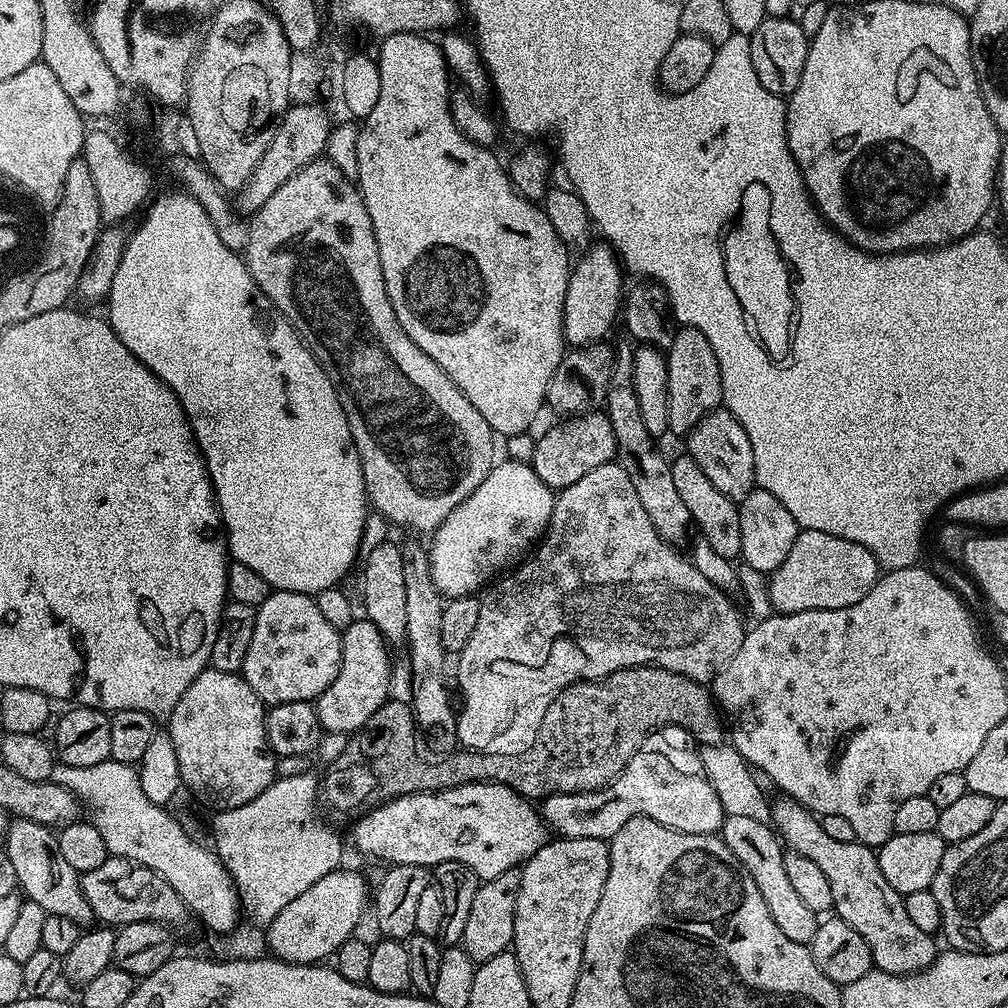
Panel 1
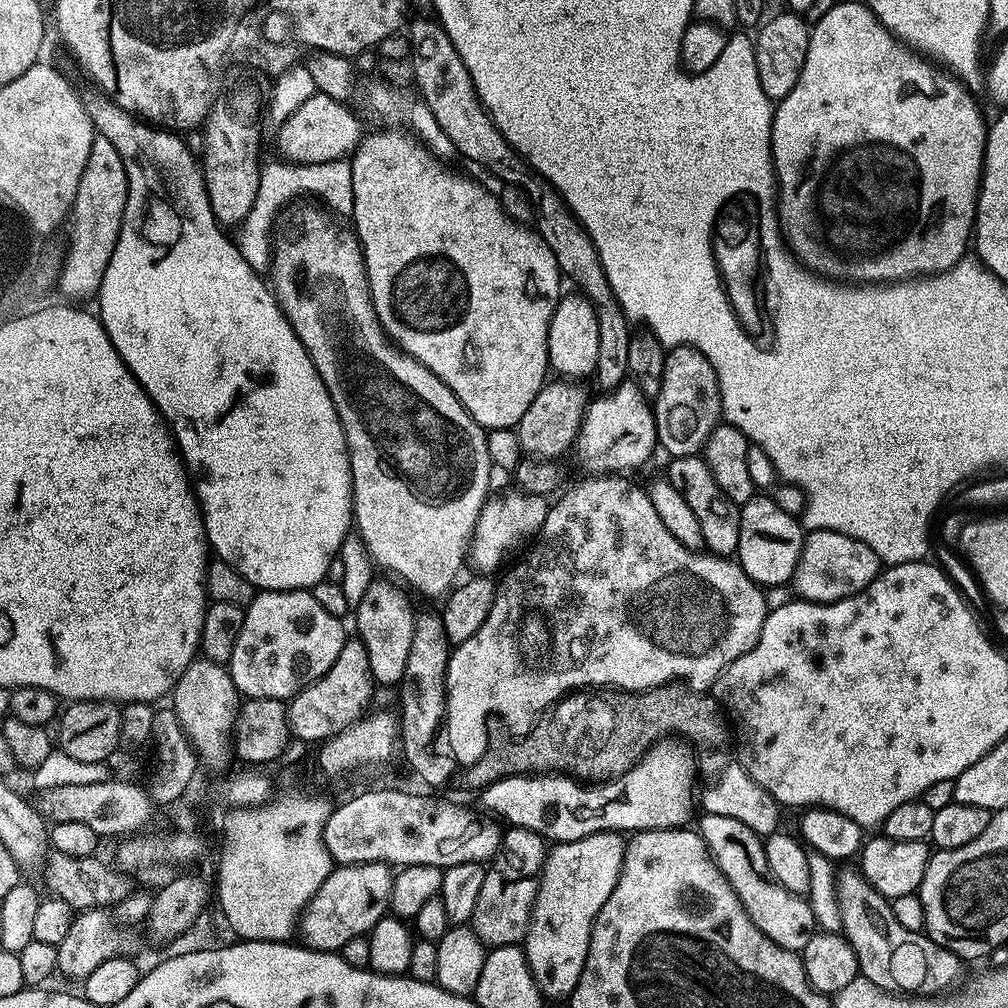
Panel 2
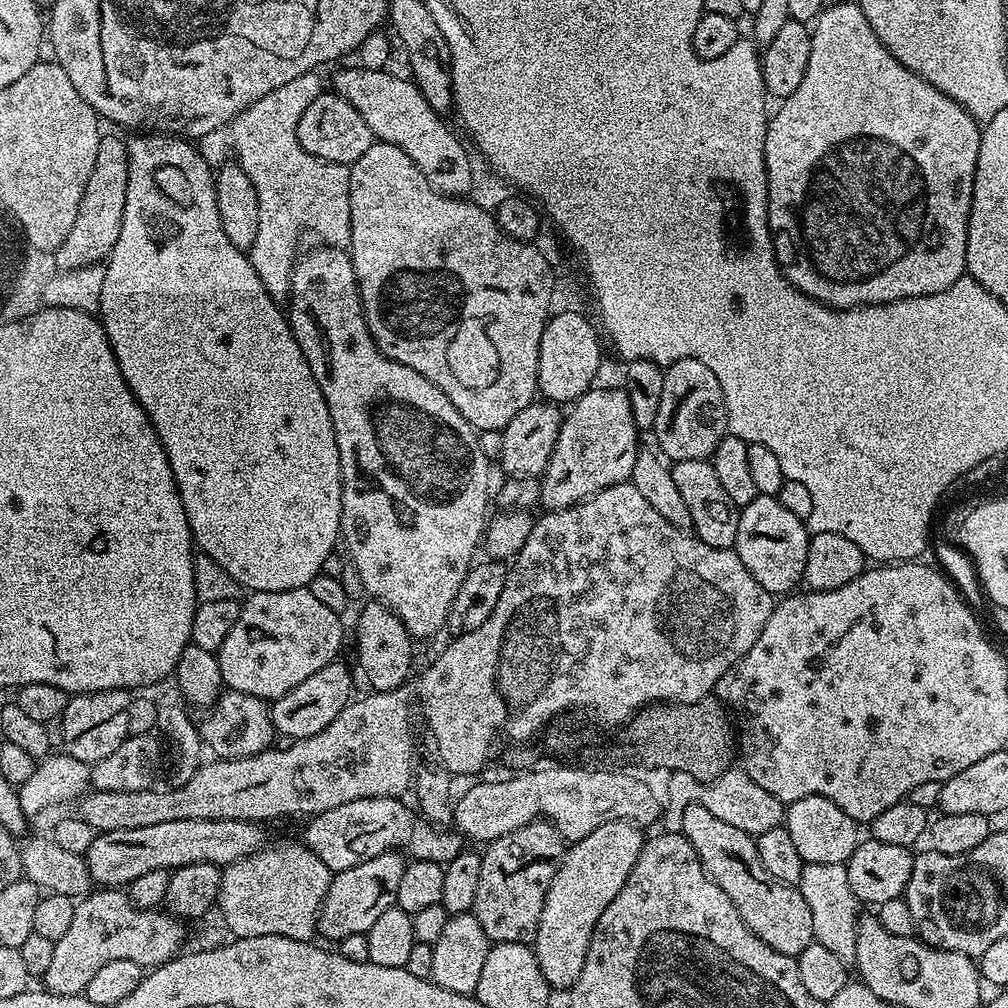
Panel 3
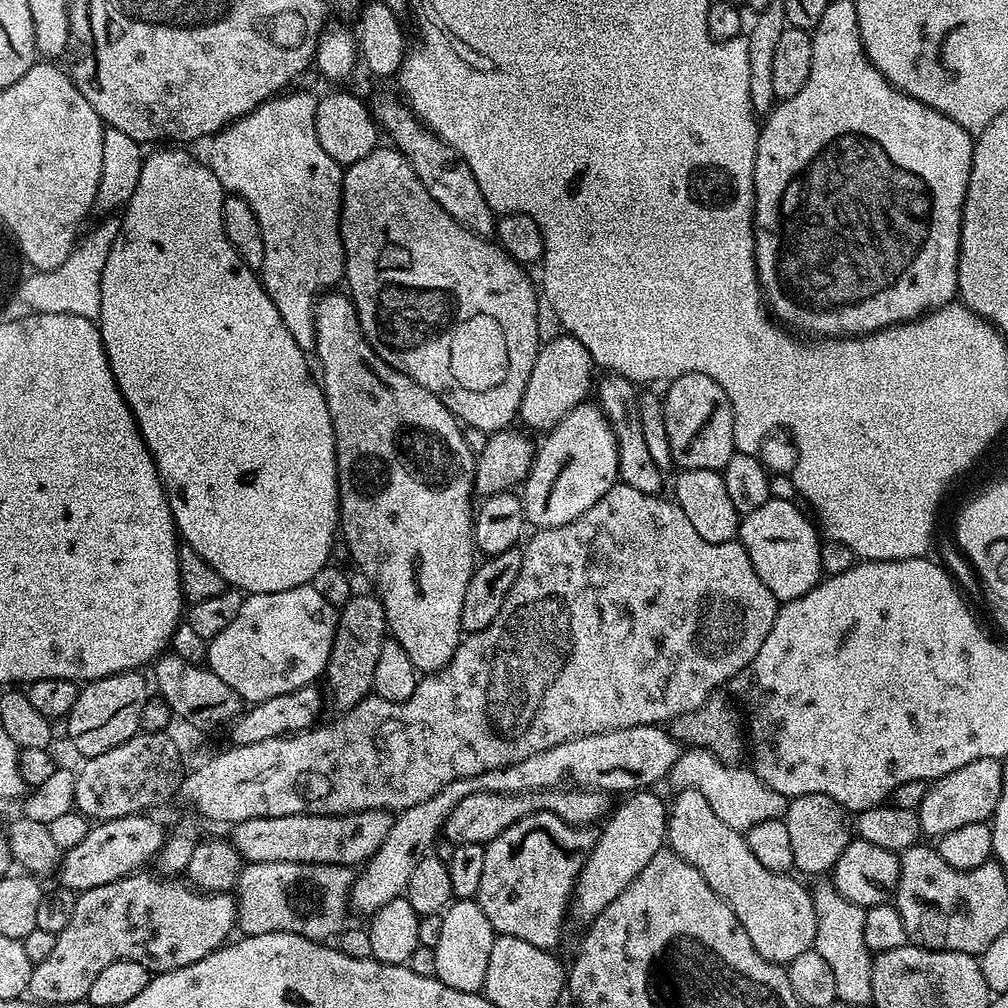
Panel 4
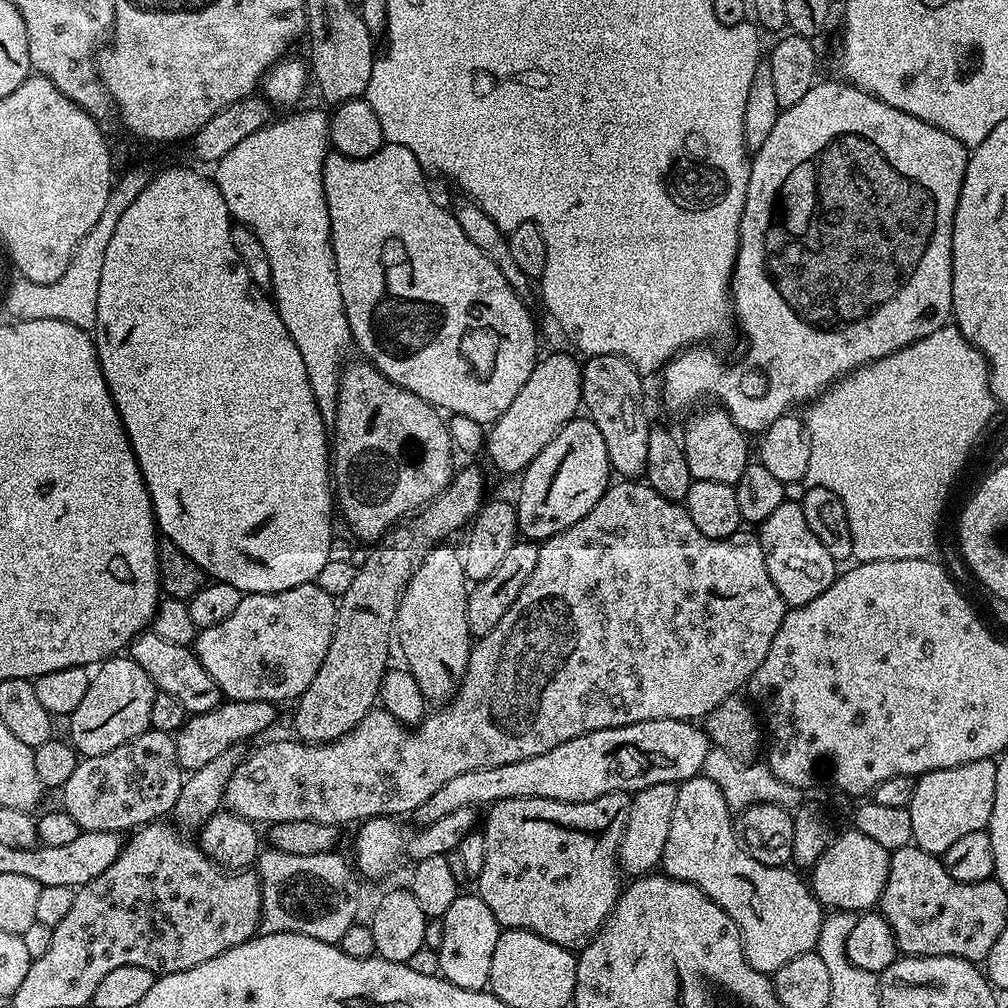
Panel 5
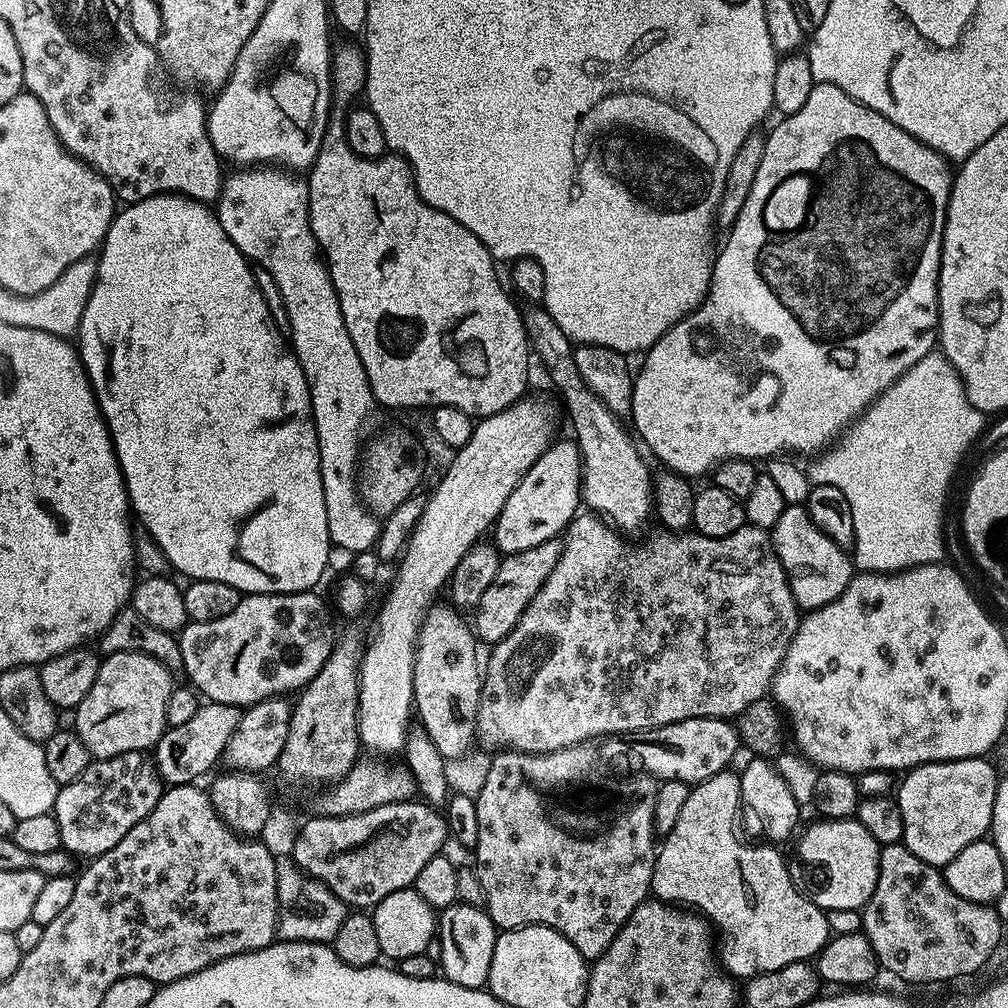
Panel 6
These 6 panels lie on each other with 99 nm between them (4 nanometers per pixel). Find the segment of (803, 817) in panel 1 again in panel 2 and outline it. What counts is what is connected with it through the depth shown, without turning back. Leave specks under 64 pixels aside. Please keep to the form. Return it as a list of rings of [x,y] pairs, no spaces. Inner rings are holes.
[[[855,867],[844,868],[835,873],[837,901],[840,903],[840,916],[843,935],[854,946],[856,957],[860,962],[860,975],[874,982],[879,988],[899,990],[904,994],[940,994],[949,987],[948,984],[962,967],[960,957],[950,950],[934,943],[924,932],[911,932],[894,918],[889,897],[883,896],[874,885]]]

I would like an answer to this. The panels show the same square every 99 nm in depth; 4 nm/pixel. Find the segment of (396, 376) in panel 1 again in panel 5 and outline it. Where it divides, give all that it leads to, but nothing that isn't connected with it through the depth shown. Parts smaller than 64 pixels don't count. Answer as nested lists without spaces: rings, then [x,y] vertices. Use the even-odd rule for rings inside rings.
[[[367,362],[359,363],[360,364],[349,363],[340,374],[338,398],[336,399],[334,443],[330,448],[330,479],[334,485],[335,503],[338,505],[339,511],[340,508],[344,511],[344,520],[352,527],[353,534],[360,540],[372,540],[371,542],[376,542],[379,541],[380,537],[383,536],[385,532],[389,531],[393,525],[403,521],[409,514],[415,513],[417,510],[423,508],[424,505],[432,501],[436,495],[449,484],[454,475],[454,467],[452,468],[454,447],[452,445],[451,436],[448,433],[445,417],[441,415],[437,409],[433,408],[431,404],[428,404],[422,398],[418,398],[410,390],[406,390],[394,382],[387,380],[372,364]],[[448,546],[429,550],[409,578],[400,596],[400,605],[396,607],[395,643],[400,643],[400,652],[405,660],[403,663],[428,702],[447,702],[455,696],[464,679],[474,643],[466,622],[470,582],[464,577],[459,551],[455,547],[444,547]]]

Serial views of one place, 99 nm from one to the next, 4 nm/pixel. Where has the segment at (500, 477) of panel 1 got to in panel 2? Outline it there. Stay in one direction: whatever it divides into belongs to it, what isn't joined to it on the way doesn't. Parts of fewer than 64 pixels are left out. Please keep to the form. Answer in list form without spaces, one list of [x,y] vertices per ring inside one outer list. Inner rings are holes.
[[[515,491],[508,492],[505,496],[493,495],[485,500],[484,508],[480,511],[475,526],[472,527],[470,552],[472,548],[472,564],[476,567],[477,573],[492,574],[492,571],[503,562],[507,552],[514,551],[519,544],[526,543],[527,545],[546,522],[546,514],[550,507],[549,501],[532,492]]]

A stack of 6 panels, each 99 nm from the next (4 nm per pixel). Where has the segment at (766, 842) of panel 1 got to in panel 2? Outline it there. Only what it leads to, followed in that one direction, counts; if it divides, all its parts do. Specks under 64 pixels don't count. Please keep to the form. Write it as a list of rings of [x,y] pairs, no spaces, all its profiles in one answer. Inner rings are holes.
[[[705,815],[705,820],[698,825],[698,831],[708,843],[716,864],[724,871],[726,878],[741,885],[752,884],[748,896],[746,892],[746,907],[752,915],[752,921],[759,925],[775,944],[790,950],[803,953],[804,947],[815,936],[818,927],[809,901],[802,896],[796,896],[790,890],[776,883],[772,878],[756,880],[756,876],[769,875],[768,858],[764,853],[764,840],[750,826],[738,822],[738,818]]]

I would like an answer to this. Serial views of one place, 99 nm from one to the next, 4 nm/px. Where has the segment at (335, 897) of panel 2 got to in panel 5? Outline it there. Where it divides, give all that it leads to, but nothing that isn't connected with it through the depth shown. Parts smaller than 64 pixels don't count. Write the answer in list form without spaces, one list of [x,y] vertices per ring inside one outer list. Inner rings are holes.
[[[651,720],[650,722],[634,722],[630,726],[618,726],[606,730],[594,730],[581,736],[562,742],[562,746],[554,746],[554,750],[546,750],[546,754],[534,754],[534,758],[522,758],[522,762],[510,762],[506,766],[494,766],[482,770],[466,770],[466,774],[458,774],[450,778],[450,782],[430,794],[422,806],[414,813],[417,825],[438,822],[446,814],[454,814],[454,810],[491,806],[500,800],[510,798],[550,798],[558,802],[586,802],[611,792],[635,794],[646,786],[659,784],[679,785],[681,780],[689,780],[691,776],[701,775],[704,762],[708,757],[710,741],[699,723],[690,720]]]

